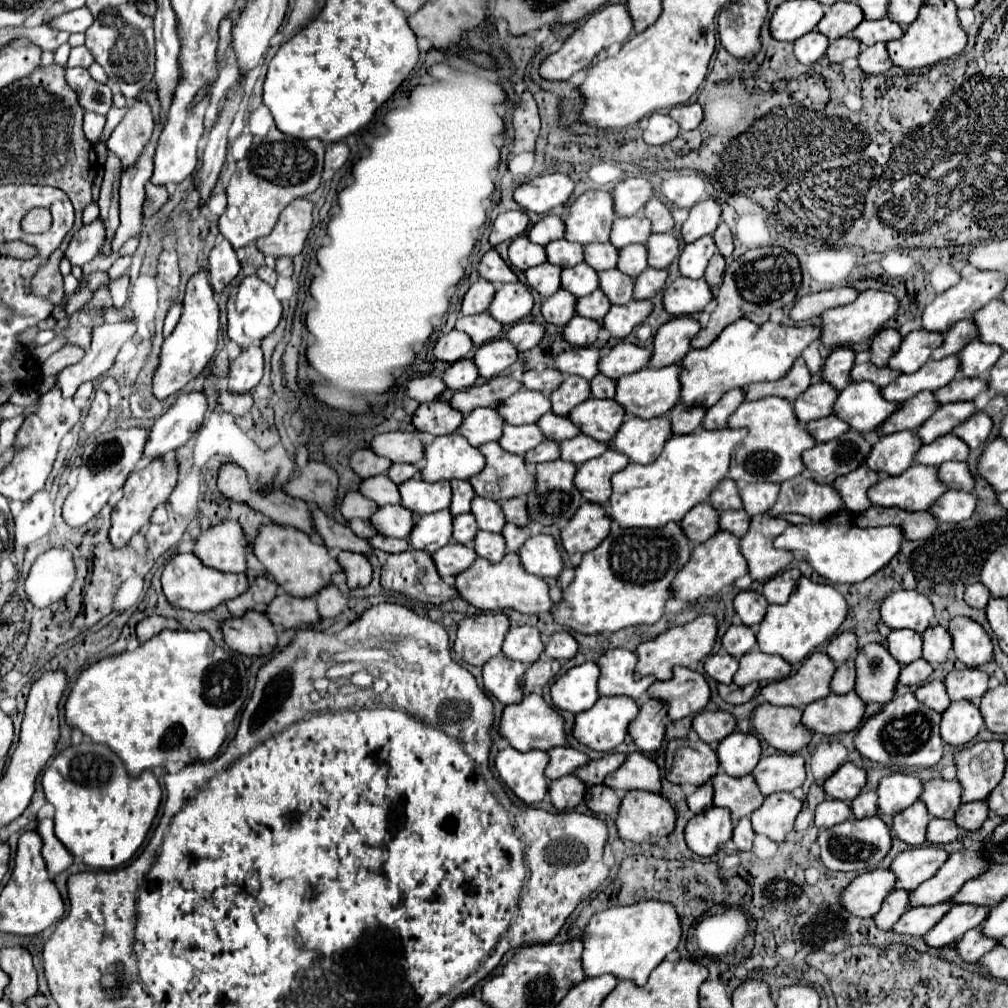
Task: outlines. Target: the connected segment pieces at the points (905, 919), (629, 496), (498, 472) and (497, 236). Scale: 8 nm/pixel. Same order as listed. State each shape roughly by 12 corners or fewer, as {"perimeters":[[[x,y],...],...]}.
{"perimeters":[[[956,903],[912,907],[892,931],[924,937]],[[744,429],[672,435],[612,475],[622,527],[680,523],[728,475]],[[498,443],[478,449],[486,467],[468,479],[476,495],[526,497],[536,475]],[[504,211],[496,217],[490,243],[524,235],[530,219],[524,211]]]}

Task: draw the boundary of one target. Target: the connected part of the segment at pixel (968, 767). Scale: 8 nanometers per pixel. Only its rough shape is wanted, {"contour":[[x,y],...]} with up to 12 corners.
{"contour":[[1000,741],[954,755],[962,803],[986,799],[1004,775]]}

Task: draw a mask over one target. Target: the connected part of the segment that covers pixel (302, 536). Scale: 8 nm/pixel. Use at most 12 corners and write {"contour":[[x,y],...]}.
{"contour":[[262,523],[254,555],[294,597],[310,597],[340,571],[322,543]]}

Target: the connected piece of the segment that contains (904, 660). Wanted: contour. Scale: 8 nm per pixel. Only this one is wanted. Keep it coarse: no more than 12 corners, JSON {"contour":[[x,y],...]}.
{"contour":[[912,629],[888,635],[890,655],[904,667],[922,657],[922,635]]}

